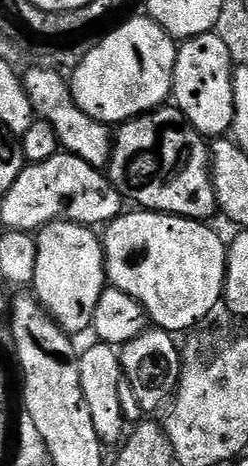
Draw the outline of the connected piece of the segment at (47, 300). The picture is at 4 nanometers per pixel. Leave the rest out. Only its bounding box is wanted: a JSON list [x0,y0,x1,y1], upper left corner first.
[32,220,108,334]

